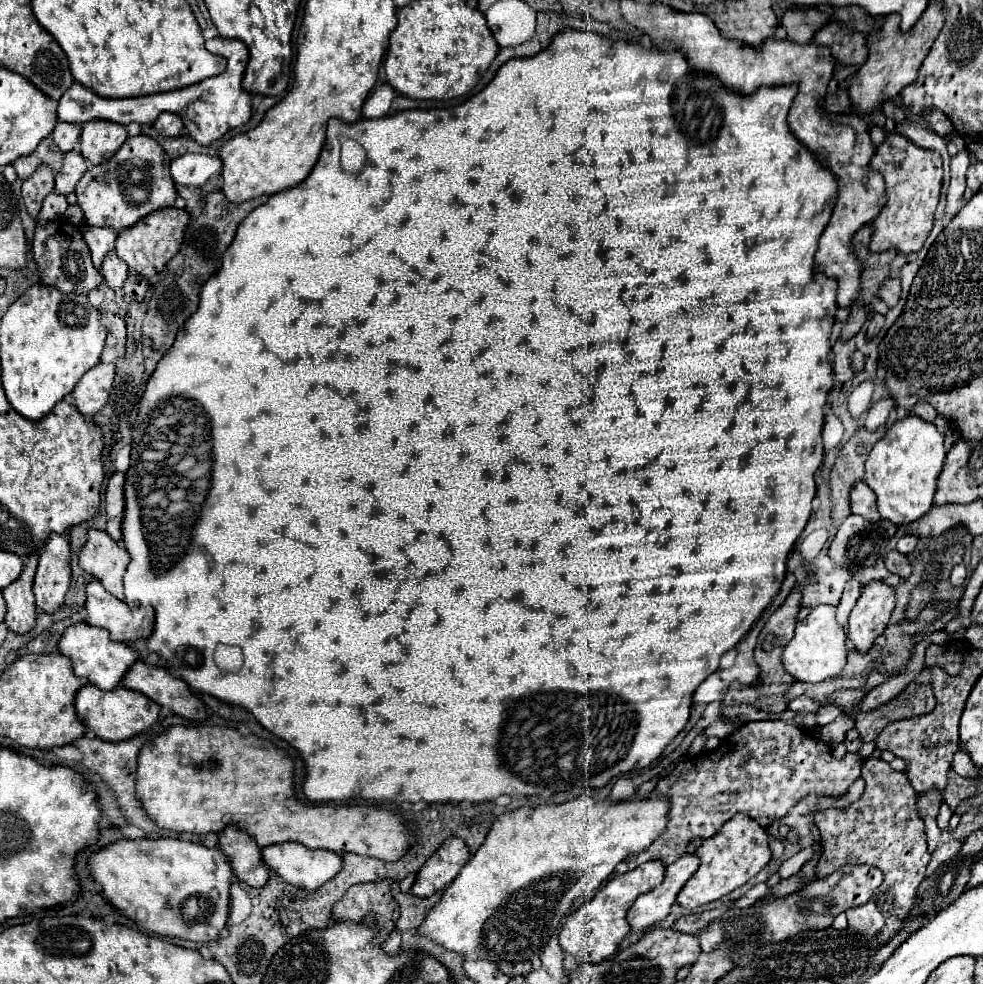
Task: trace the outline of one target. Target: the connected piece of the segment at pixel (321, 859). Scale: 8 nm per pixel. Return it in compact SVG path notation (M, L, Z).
M282 842L282 844L266 846L260 850L260 854L262 854L262 862L272 872L276 872L284 882L298 886L298 888L306 888L306 890L316 890L318 886L322 886L324 882L334 878L334 874L338 874L338 868L342 868L342 856L338 852L310 850L296 842Z

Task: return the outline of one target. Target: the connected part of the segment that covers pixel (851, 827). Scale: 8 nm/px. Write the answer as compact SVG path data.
M868 756L862 762L862 778L866 790L854 804L846 808L828 808L816 812L814 822L820 828L822 856L816 866L816 876L826 878L832 872L850 864L872 864L884 872L880 894L874 894L866 904L848 908L848 928L864 934L868 940L876 938L878 946L886 944L902 926L902 918L914 906L914 894L924 870L930 862L922 818L916 812L916 792L904 772L896 772L878 756Z

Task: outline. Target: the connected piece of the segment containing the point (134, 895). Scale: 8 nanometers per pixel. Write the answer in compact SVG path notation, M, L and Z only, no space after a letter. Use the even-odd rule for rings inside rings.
M138 838L138 840L116 840L88 858L88 872L96 884L102 886L106 900L130 918L138 928L156 932L162 936L176 936L194 942L210 942L218 938L228 918L228 888L232 880L232 868L226 856L218 848L206 848L198 842L186 842L180 838ZM188 898L198 898L198 910L194 920L182 916L182 906Z

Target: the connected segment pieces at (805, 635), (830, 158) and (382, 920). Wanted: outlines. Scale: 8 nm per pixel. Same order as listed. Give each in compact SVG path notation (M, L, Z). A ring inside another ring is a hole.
M822 604L822 606L812 608L812 612L810 612L804 620L798 620L794 638L786 644L784 654L782 654L782 664L784 664L786 672L788 672L794 680L798 680L798 682L822 682L822 680L826 680L826 678L830 678L830 676L836 676L836 674L844 668L844 664L846 664L846 654L848 654L848 650L846 650L846 632L836 624L834 612L836 612L834 606Z
M824 114L824 126L790 126L790 130L816 156L816 160L824 164L824 168L832 170L838 182L838 198L832 210L832 220L820 236L814 264L820 272L838 282L838 306L848 308L854 300L854 294L858 294L860 278L860 264L856 262L856 256L850 248L850 238L858 232L860 226L872 222L878 216L880 206L886 200L884 180L868 166L870 158L874 156L874 146L868 138L868 128L862 118L844 120L844 128L840 128L836 120Z
M380 880L372 884L352 886L332 908L332 920L352 920L362 922L366 916L376 920L378 934L376 944L382 944L394 928L398 918L398 904L390 894L392 880Z

